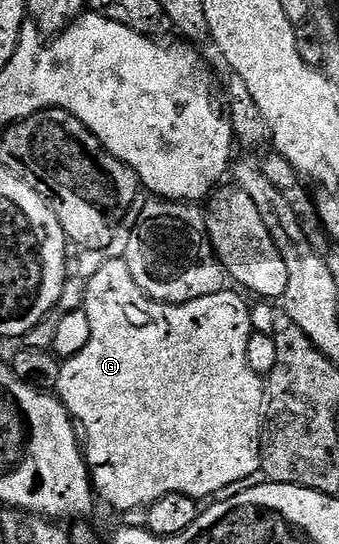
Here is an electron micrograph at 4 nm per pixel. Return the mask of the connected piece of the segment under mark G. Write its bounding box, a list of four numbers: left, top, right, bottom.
[55,257,265,510]

